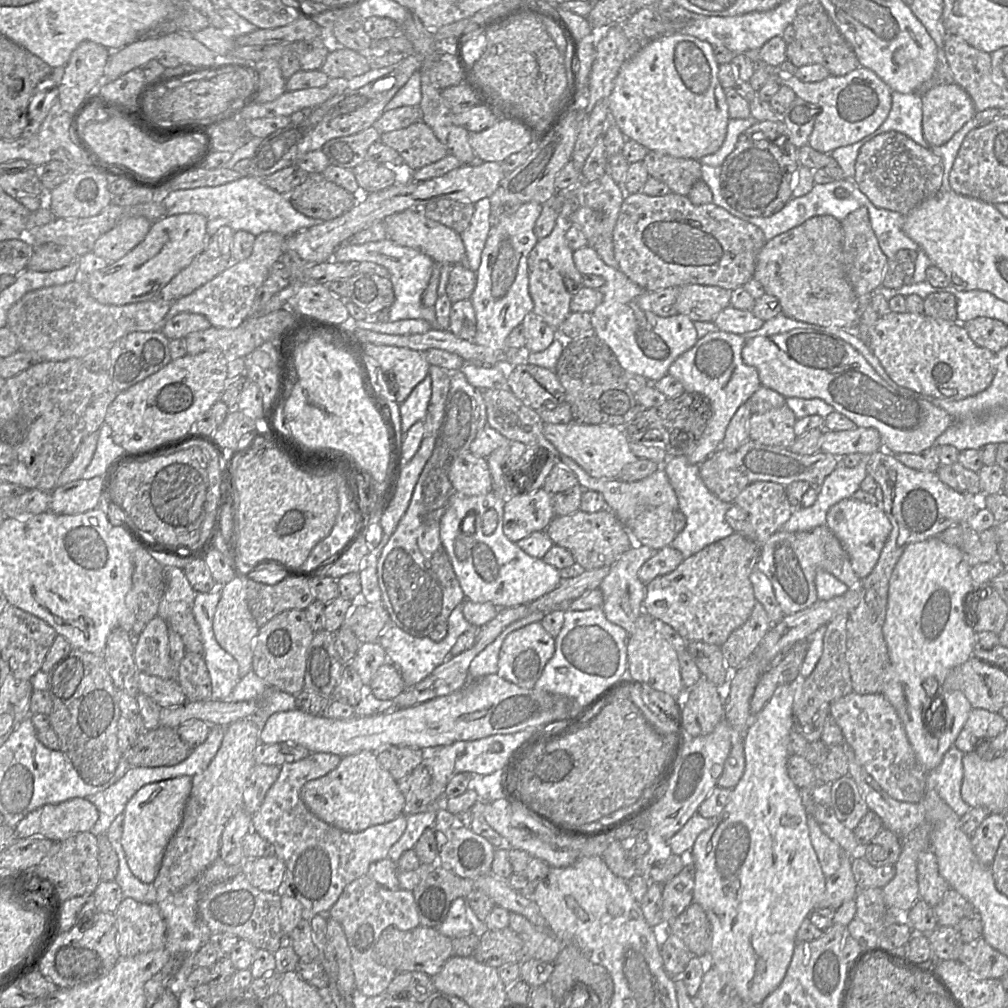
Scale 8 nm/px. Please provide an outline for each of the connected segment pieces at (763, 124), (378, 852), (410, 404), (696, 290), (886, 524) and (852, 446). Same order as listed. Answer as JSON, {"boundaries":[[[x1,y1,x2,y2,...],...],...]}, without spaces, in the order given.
{"boundaries":[[[782,120,757,121,738,137,734,150,721,166,720,186,726,202,752,217,769,217,793,197,796,172,800,167,798,148,789,139]],[[317,752,299,761,284,763,280,766,280,774,266,793,260,809,251,816,251,829,273,846,274,855,286,865,286,876,279,894,296,898,304,907,305,918,309,919,317,914,326,915,348,884,367,875,372,863,388,858,390,848,401,838,407,827,407,816,401,815,391,822,352,833,336,828,316,817,303,802,301,789,307,782,323,777,334,770,340,761,341,757,338,755]],[[429,374,410,393,407,399,399,404,401,429,403,436,417,421,423,420,428,409,432,393]],[[685,285,679,287,678,314,684,314,693,322,713,322,716,316,730,306,731,291,709,285]],[[852,497,839,501,828,510,825,525,842,544,860,579,866,578,876,566,892,530,892,525,880,505,867,504]],[[855,427,851,430,824,430,820,451,838,458,852,453,872,455,882,449,879,432,874,428]]]}

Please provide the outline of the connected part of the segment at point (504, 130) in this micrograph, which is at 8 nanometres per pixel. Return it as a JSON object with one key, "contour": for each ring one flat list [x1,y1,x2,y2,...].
{"contour":[[501,119,495,125,481,131,469,132,469,143,476,155,477,160,482,162,501,163,514,153,518,153,534,144,533,132,517,119]]}

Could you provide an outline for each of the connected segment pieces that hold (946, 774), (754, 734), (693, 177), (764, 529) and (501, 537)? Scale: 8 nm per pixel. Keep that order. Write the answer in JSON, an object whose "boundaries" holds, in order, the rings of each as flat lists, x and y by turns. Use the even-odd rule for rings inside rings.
{"boundaries":[[[952,746,941,763,928,773,927,789,933,789,939,797,959,816,964,816,970,806,961,798,964,753]],[[799,674,793,682,779,687,762,710,752,717,746,732,742,736,746,760,744,774,733,788,730,801,723,812,716,818,710,819,712,820,711,827,698,836,692,851,688,855,688,860,693,866,694,872,693,903,699,904,702,907,711,925,712,940,708,958,712,966,717,967,721,972,729,973,729,983,736,996,757,1005,761,1005,782,983,797,944,797,932,805,918,814,909,819,907,819,903,826,890,826,877,810,838,808,827,809,815,803,803,801,791,791,780,787,771,787,761,791,755,789,751,790,733,794,731,792,718,794,695,796,689,802,685,806,678]],[[648,151,643,160,648,174,665,183,671,192,685,195,690,192,693,185,702,177,702,165,698,160,676,158,658,151]],[[770,481,749,484,732,504,744,509,749,516,751,532,742,536,759,544,778,532,794,510,785,486]],[[476,515,475,532,471,535,460,533,453,544,451,553,445,547,440,524,440,540,450,559,456,577,466,599,476,602,490,602,498,608,510,608,534,601,550,593,562,580,560,570,524,552,503,532,502,519,498,519,495,531,485,535,482,531,482,517]]]}

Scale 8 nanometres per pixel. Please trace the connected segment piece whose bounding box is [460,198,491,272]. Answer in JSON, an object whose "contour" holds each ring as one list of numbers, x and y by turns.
{"contour":[[489,198,479,200,474,204,474,208,470,224,460,236,466,251,465,266,476,272,491,229]]}

